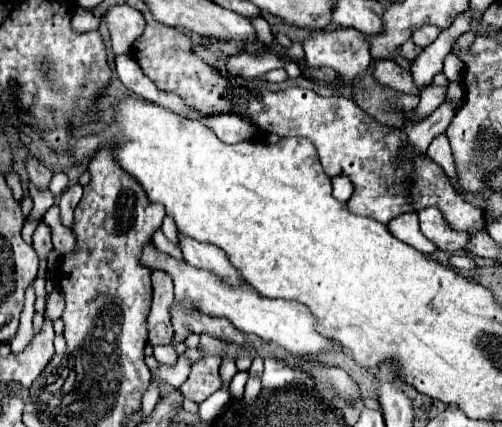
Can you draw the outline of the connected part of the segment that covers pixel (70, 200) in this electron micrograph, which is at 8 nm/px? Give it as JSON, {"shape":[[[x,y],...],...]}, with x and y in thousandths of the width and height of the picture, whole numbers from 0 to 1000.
{"shape":[[[141,433],[125,447],[118,485],[122,485],[122,518],[129,532],[141,532],[149,518],[149,480],[157,480],[165,461],[165,438],[161,433]]]}

